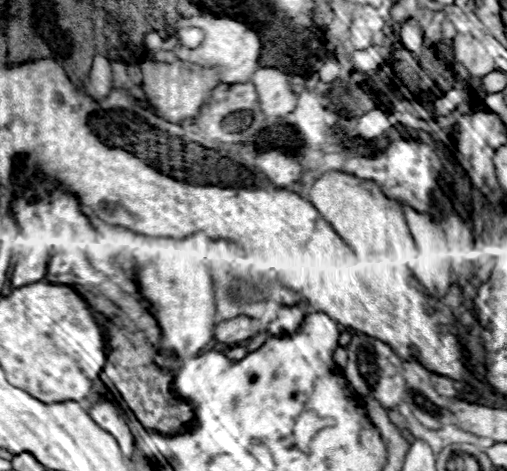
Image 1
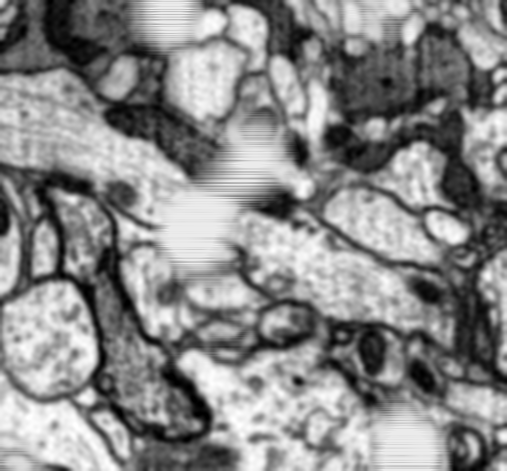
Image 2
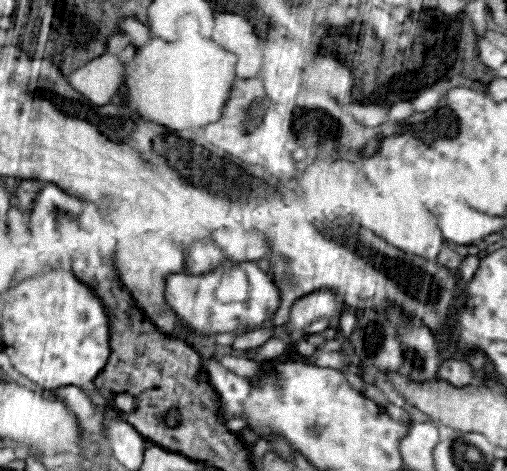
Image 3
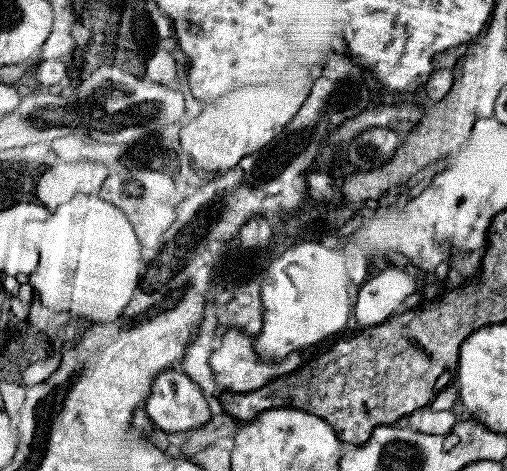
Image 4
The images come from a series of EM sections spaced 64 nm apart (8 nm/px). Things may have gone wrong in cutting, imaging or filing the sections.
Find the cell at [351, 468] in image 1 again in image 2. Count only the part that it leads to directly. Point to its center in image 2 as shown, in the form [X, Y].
[256, 411]

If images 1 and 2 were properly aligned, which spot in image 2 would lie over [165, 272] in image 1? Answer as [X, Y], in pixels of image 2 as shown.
[141, 268]

